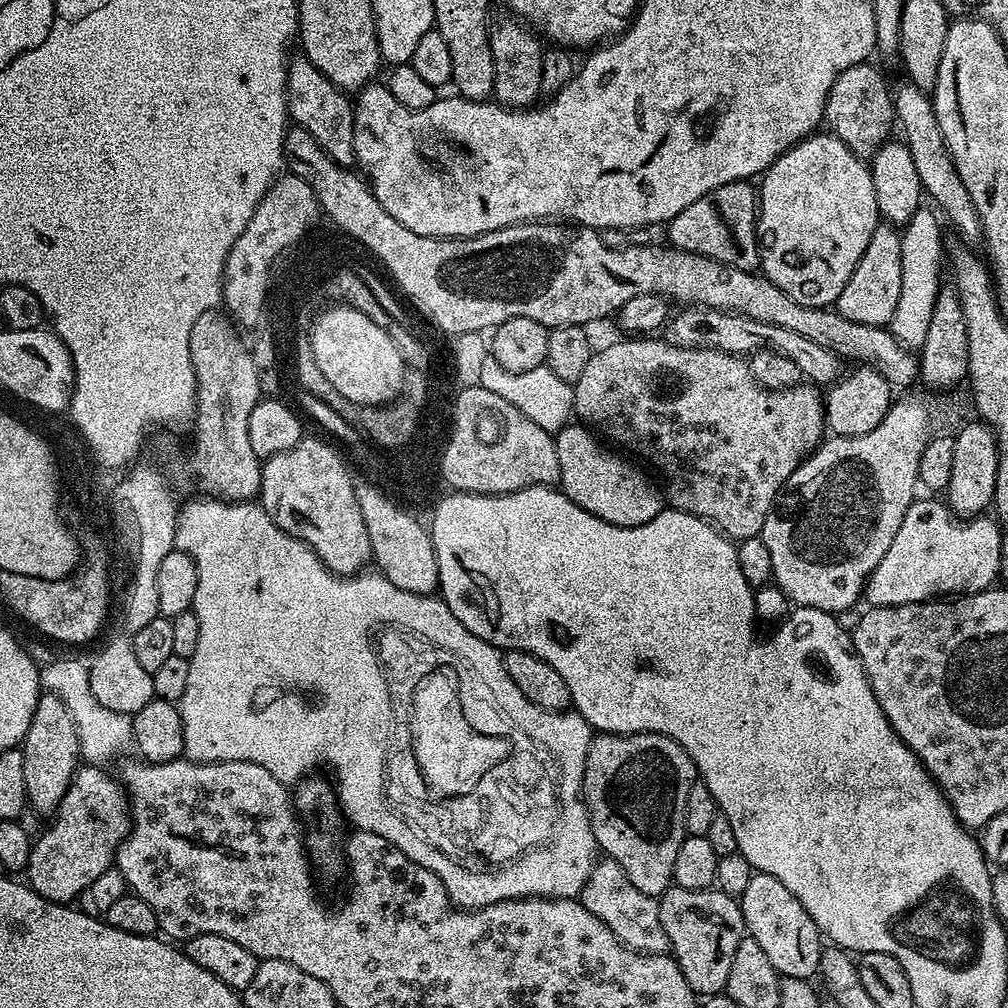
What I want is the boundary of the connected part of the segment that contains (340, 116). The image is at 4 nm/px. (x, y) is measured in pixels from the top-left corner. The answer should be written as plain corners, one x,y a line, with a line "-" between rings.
306,58
293,59
288,64
288,114
299,127
304,128
316,139
318,146
326,150
334,162
345,166
353,163
354,118
352,117
353,101
345,89
327,80

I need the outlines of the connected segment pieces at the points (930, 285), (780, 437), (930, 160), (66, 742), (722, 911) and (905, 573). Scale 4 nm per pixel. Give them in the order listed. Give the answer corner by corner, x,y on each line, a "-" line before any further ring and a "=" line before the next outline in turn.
921,206
914,218
910,218
910,222
903,225
900,232
902,294
898,294
898,306
892,315
890,330
909,350
920,350
926,342
926,334
930,330
930,314
934,314
934,304
942,290
940,260
942,264
946,256
946,239
944,240
943,234
940,233
939,219
941,220
941,217
931,207
=
620,338
617,344
608,344
604,349
593,351
590,362
586,362
586,370
582,370
582,378
578,378
573,387
574,416
579,423
587,426
593,433
599,434
605,441
613,440
617,449
625,448
636,456
641,456
652,468
657,468
664,475
663,495
673,509
677,512
689,512
699,516
701,520
708,521
725,537
733,541
748,540
759,537
762,526
766,522
766,514
772,508
777,494
794,474
794,470
803,464
822,443
826,432
824,423
824,400
815,387
797,386
795,388
778,388
769,390
754,378
751,367
744,364
739,355
730,352
720,352
715,348
703,346
687,346
679,348
676,344
667,344
664,340
656,338
=
904,82
900,89
898,87
895,89
894,107
898,132
904,135
901,136
903,143
908,145
910,158
914,158
920,187
926,193
927,199
929,196
933,200
931,203
945,217
948,215
952,219
953,226
958,228
961,234
965,236
961,236
965,241
979,241
982,236
980,219
976,213
974,202
970,198
970,190
966,190
962,178
958,178
958,170
954,166
954,158
946,146
946,138
942,138
942,126
938,126
938,118
932,105
932,96
927,92
918,90
918,86
914,86
910,82
=
41,695
22,747
26,758
26,794
31,811
55,813
82,764
76,727
58,697
=
670,886
660,897
660,917
662,930
666,930
668,947
674,957
676,965
682,970
690,990
697,997
721,995
727,989
730,978
730,965
734,962
734,950
738,950
738,942
746,934
744,919
740,913
739,903
733,897
727,896
719,890
686,890
=
928,498
932,500
913,499
912,505
906,510
906,518
902,518
902,526
898,526
898,534
894,534
894,542
890,542
890,550
886,550
886,554
882,558
882,562
878,562
878,566
873,570
871,576
868,577
866,585
866,600
868,596
868,604
877,608
885,608
886,606
898,606
899,604
921,604
924,600
933,598
948,598
953,594
967,594
969,592
985,592
988,588
993,587
997,583
998,573
1000,571
1000,525
995,519
989,518
972,518
967,522
961,523
959,519
950,511
947,503
938,501
936,498

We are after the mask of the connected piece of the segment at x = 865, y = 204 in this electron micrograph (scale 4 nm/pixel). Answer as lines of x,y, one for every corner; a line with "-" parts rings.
813,134
808,139
801,140
791,150
783,152
768,167
768,171
763,173
758,184
758,239
760,241
760,268
763,276
770,282
774,282
774,286
778,286
778,290
790,294
790,298
794,298
794,302
798,302
802,306
827,308
835,305
838,294
842,294
842,290
846,290
846,282
850,282
850,274
854,274
854,266
858,266
862,254
866,254
866,245
874,235
876,225
881,223
882,217
878,210
878,198
874,198
871,167
859,156
855,156
836,136
831,134
820,135

